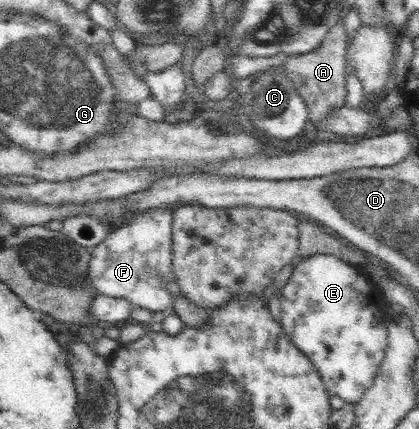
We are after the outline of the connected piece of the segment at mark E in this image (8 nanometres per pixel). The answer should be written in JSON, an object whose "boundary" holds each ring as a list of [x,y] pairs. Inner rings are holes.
{"boundary":[[[318,253],[295,261],[294,272],[284,286],[279,301],[282,329],[289,334],[294,345],[313,361],[330,394],[340,397],[346,403],[360,402],[373,383],[388,347],[388,313],[380,296],[378,283],[363,269],[351,266],[334,256]]]}

